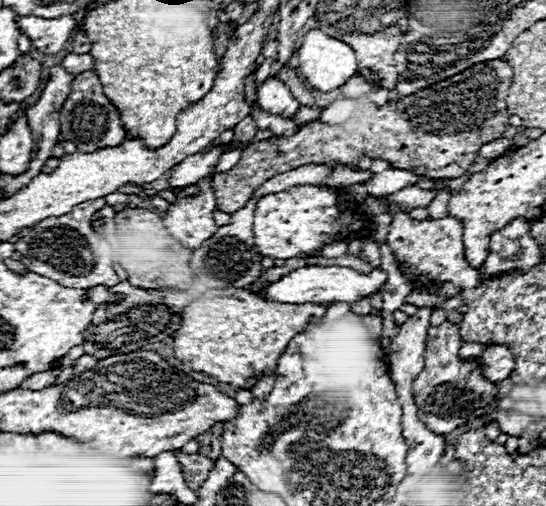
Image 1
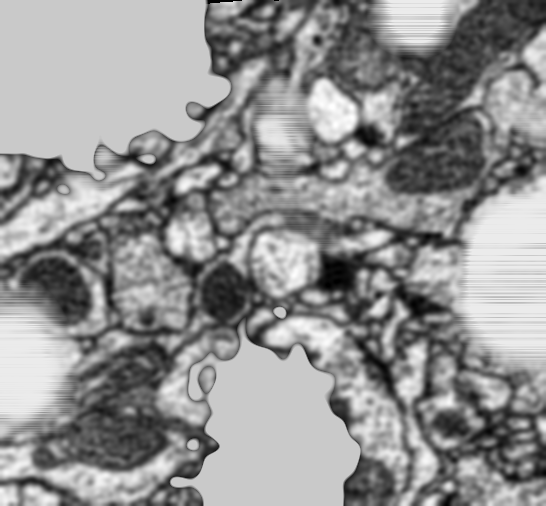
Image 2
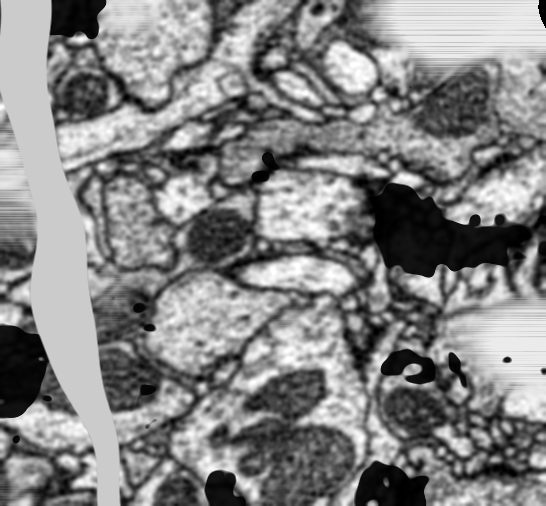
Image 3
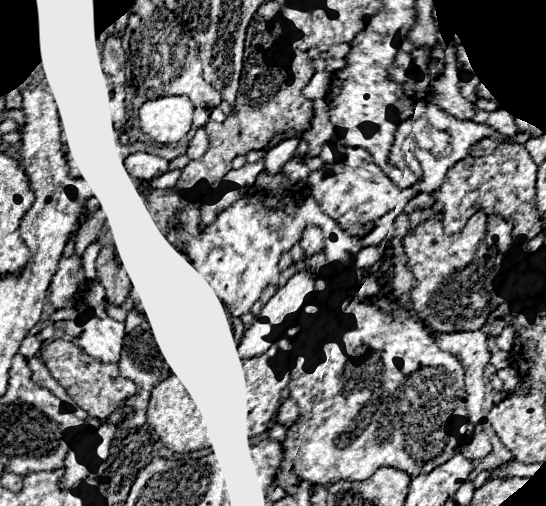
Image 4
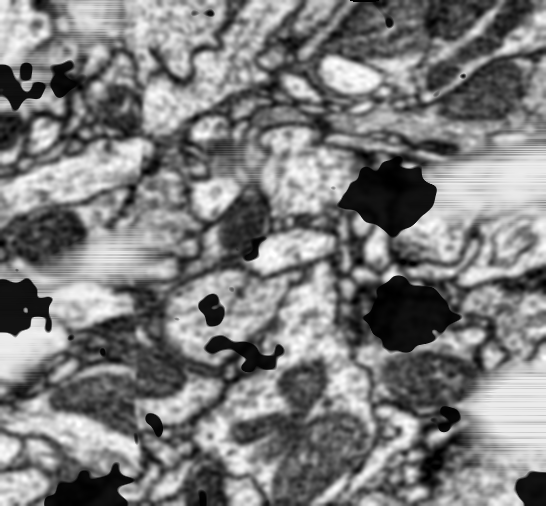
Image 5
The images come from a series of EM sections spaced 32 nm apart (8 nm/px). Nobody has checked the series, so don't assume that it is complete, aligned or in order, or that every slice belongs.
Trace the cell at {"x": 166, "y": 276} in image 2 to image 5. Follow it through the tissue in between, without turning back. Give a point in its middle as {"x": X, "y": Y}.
{"x": 159, "y": 223}

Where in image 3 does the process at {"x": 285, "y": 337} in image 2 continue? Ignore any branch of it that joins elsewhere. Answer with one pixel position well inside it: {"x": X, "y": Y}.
{"x": 308, "y": 274}

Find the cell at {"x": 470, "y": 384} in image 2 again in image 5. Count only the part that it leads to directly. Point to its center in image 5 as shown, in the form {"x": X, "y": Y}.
{"x": 493, "y": 354}

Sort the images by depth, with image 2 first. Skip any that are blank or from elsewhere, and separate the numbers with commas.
2, 1, 3, 4, 5

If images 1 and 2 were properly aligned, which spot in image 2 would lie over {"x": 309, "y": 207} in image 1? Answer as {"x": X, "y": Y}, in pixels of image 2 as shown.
{"x": 300, "y": 250}

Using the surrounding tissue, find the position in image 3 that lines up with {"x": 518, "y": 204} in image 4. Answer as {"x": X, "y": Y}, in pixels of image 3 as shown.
{"x": 490, "y": 384}

